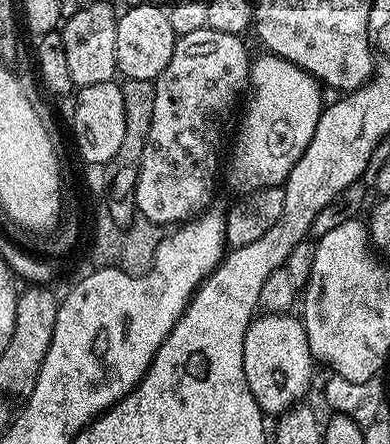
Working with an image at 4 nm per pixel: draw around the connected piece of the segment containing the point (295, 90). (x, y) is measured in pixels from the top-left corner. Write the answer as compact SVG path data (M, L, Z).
M268 53L262 54L262 59L254 58L249 68L249 87L251 90L247 95L247 103L249 99L249 112L245 116L242 114L241 128L237 131L237 140L232 140L231 151L233 147L233 164L229 167L229 183L237 190L237 193L248 193L250 191L258 191L264 187L280 187L285 182L285 178L291 173L291 169L295 165L295 161L299 161L299 157L303 157L303 153L307 149L307 145L311 145L311 137L315 137L315 125L319 125L319 117L323 110L323 102L321 103L322 84L318 83L312 75L308 75L304 69L295 66L291 61L280 59L277 55Z

